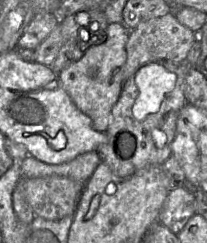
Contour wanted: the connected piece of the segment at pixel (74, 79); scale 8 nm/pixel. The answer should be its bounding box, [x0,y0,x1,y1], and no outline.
[57,23,129,132]

